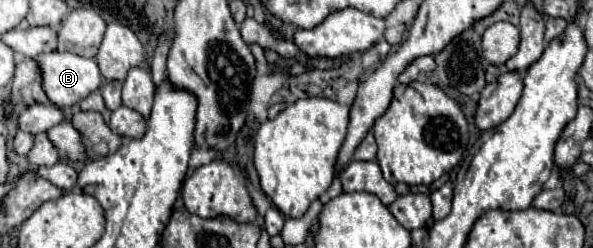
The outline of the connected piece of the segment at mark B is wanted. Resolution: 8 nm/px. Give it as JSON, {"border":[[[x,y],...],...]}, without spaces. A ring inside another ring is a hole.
{"border":[[[53,51],[53,53],[41,53],[35,61],[43,75],[43,91],[57,107],[77,105],[91,91],[101,87],[101,73],[93,59],[85,59],[85,57],[79,57],[69,51]]]}

